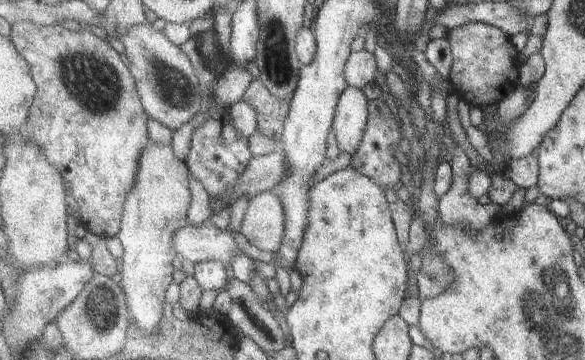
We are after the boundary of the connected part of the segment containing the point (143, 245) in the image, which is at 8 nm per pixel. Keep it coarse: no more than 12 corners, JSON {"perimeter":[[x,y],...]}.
{"perimeter":[[172,146],[140,156],[117,238],[142,332],[164,320],[191,171]]}

